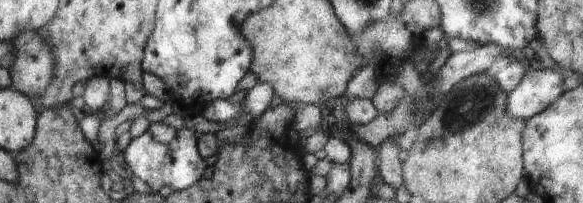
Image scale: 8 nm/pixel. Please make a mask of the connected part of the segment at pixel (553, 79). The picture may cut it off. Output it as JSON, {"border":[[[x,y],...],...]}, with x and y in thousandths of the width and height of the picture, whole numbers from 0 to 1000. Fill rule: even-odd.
{"border":[[[909,330],[894,404],[870,458],[870,562],[877,581],[904,596],[937,547],[966,468],[969,365],[955,345]]]}

